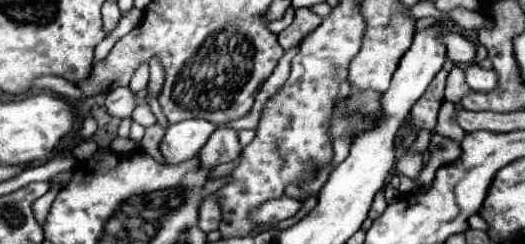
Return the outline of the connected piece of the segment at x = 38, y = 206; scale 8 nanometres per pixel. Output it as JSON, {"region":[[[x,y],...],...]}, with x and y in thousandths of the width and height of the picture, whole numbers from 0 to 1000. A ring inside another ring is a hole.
{"region":[[[107,742],[107,750],[99,750],[99,766],[95,766],[91,799],[80,799],[80,807],[63,836],[63,869],[69,906],[72,906],[78,926],[88,914],[88,881],[91,881],[95,848],[99,848],[99,824],[103,824],[103,816],[107,816],[107,799],[110,799],[110,783],[114,783],[114,750]]]}

